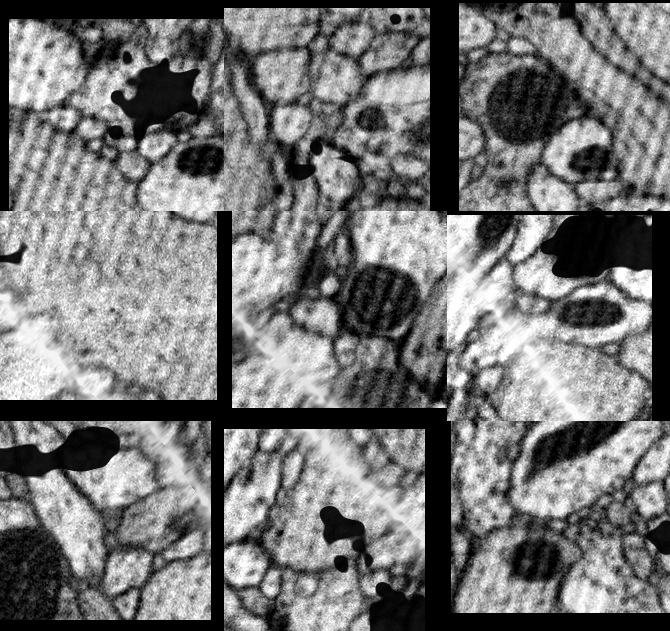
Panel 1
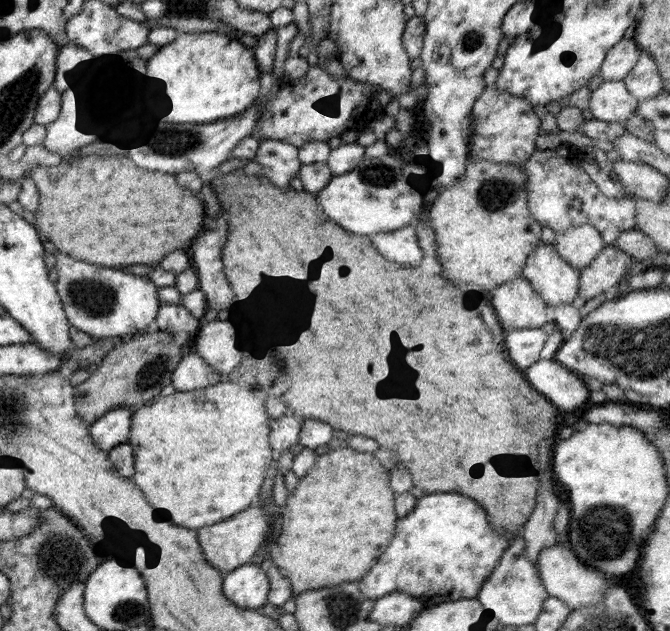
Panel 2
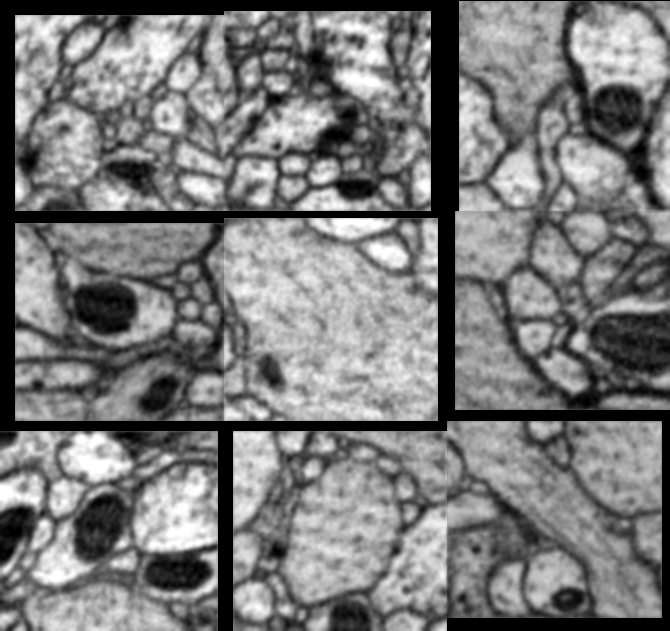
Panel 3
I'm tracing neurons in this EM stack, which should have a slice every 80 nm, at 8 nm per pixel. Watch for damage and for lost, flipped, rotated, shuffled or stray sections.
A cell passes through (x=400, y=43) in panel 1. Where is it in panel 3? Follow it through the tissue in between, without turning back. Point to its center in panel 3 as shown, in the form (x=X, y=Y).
(x=601, y=270)

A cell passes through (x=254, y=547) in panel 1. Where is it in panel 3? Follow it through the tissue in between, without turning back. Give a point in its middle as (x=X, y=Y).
(x=253, y=601)

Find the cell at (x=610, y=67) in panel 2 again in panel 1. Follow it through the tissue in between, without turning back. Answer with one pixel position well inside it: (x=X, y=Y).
(x=658, y=463)

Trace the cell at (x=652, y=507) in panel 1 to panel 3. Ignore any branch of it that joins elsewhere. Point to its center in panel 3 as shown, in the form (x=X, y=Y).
(x=174, y=116)

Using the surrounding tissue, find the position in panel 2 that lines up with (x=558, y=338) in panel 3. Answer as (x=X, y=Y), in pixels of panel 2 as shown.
(x=550, y=349)

